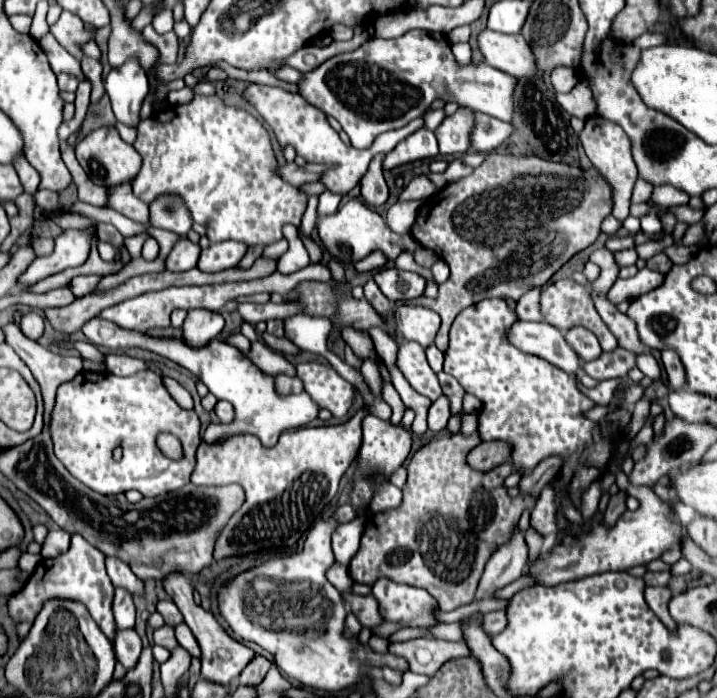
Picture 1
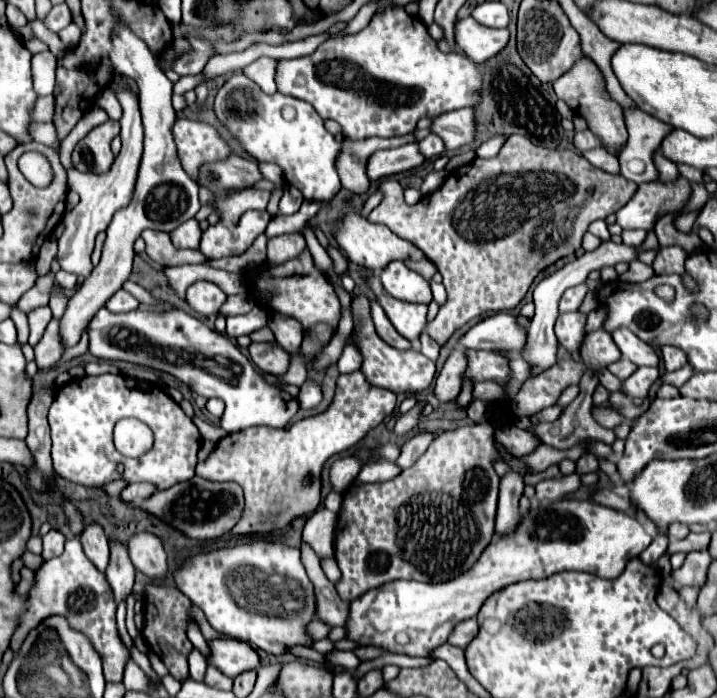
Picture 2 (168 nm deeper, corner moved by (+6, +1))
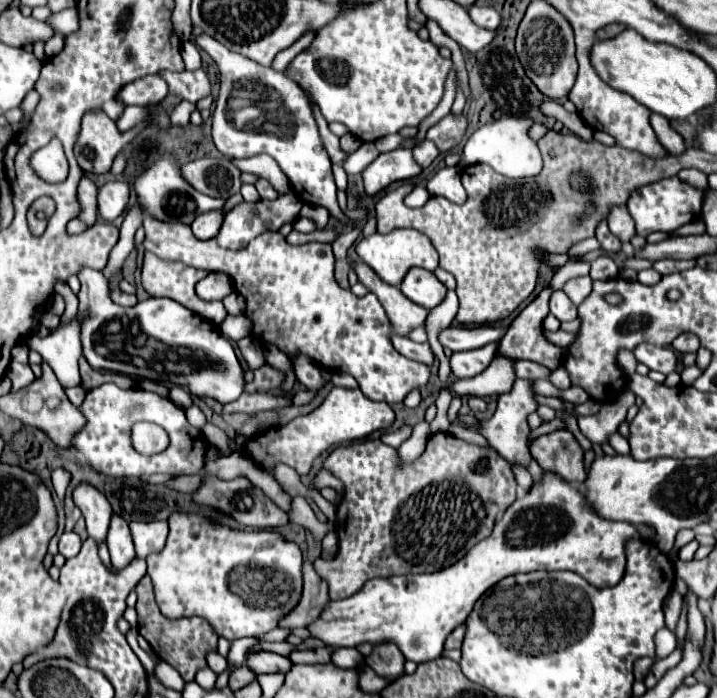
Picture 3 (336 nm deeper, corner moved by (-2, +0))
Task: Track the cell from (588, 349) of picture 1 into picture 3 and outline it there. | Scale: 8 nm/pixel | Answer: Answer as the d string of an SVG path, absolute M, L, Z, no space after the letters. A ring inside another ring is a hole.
M553 291L549 307L551 307L551 313L559 321L573 321L573 319L577 319L577 307L569 301L569 297L563 291Z

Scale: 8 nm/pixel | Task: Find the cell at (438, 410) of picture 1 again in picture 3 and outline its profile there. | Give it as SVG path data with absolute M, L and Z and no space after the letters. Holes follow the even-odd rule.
M499 343L487 345L485 349L471 349L471 351L453 353L451 355L451 369L453 369L453 373L457 377L475 377L475 375L479 375L493 361L497 347L499 347Z

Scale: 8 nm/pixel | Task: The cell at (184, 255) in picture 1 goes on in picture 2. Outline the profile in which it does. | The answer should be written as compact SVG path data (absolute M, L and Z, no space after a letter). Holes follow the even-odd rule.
M195 218L183 222L179 228L175 228L173 232L169 232L175 248L185 250L185 248L197 248L199 240L201 240L201 230L199 230L199 222Z

